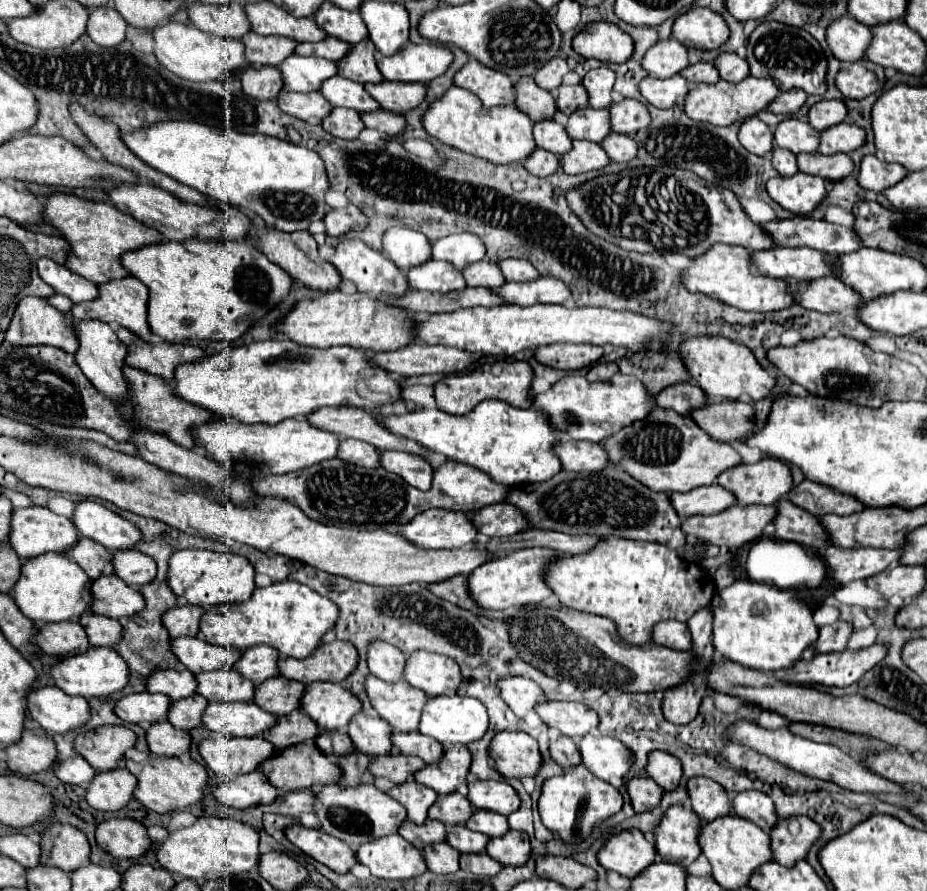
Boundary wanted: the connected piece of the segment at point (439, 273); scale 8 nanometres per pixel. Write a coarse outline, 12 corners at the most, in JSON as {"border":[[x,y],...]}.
{"border":[[429,260],[413,266],[413,290],[461,290],[461,272],[449,262]]}

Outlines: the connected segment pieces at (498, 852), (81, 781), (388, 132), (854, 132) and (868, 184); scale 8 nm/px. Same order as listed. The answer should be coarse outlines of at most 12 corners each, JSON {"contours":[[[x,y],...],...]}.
{"contours":[[[509,830],[489,840],[487,854],[503,866],[523,866],[529,836]],[[73,756],[57,764],[55,774],[65,784],[87,786],[95,768]],[[385,110],[361,114],[367,128],[383,140],[397,138],[405,130],[405,118]],[[841,122],[821,132],[821,154],[849,154],[865,144],[863,128]],[[865,156],[859,186],[883,192],[909,174],[901,164]]]}

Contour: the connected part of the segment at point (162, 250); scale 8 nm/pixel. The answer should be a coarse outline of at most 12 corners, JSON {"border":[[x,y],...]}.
{"border":[[247,240],[121,254],[167,342],[235,340],[291,276]]}

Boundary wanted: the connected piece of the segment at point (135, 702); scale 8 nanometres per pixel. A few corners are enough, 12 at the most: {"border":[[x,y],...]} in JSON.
{"border":[[129,694],[115,714],[149,728],[167,720],[173,700],[167,694]]}

